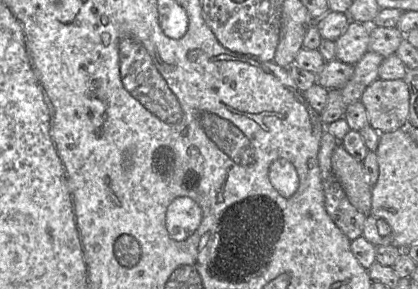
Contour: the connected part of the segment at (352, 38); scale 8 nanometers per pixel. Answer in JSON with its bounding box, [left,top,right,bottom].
[335,21,370,65]

